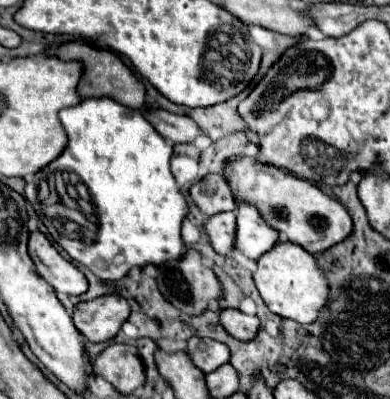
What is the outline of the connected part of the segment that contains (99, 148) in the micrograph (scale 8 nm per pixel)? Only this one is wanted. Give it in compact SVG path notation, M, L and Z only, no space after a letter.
M93 97L83 99L75 107L67 107L59 111L59 121L67 133L67 147L63 153L41 169L31 183L27 183L25 193L27 199L37 203L37 183L47 180L56 171L73 171L79 179L89 187L89 195L99 213L99 239L97 243L83 243L79 239L65 239L57 235L55 241L71 255L71 259L79 261L87 269L91 269L103 281L117 281L129 273L133 265L161 265L165 261L177 259L183 251L181 247L181 221L187 215L187 203L175 185L175 179L169 169L169 159L173 147L165 143L165 139L153 129L153 125L135 109L117 103L111 97Z

